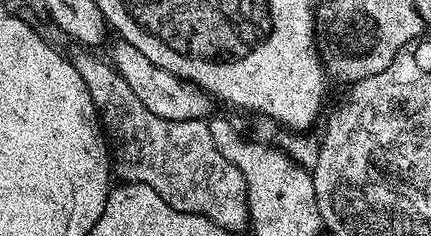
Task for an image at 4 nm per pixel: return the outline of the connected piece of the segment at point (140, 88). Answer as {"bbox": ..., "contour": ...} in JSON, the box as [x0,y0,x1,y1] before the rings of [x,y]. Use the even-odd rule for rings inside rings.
{"bbox":[110,39,214,121],"contour":[[[119,39],[113,41],[110,64],[118,75],[122,75],[122,79],[126,79],[126,87],[130,87],[130,91],[134,91],[138,99],[142,99],[142,107],[146,107],[146,111],[154,111],[154,115],[167,121],[198,121],[209,116],[207,113],[214,106],[214,101],[204,90],[150,63],[150,59],[146,59],[146,55],[138,51],[138,47]]]}

